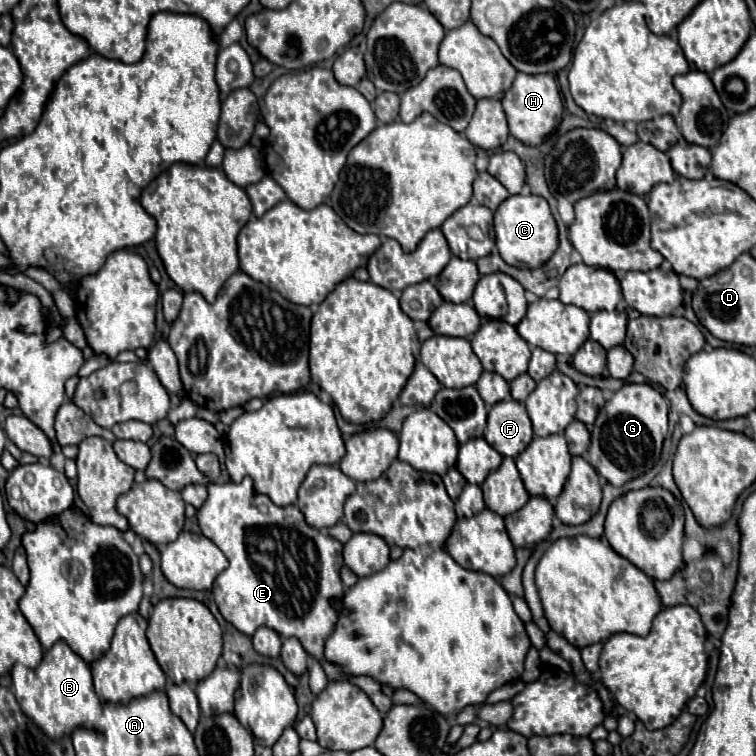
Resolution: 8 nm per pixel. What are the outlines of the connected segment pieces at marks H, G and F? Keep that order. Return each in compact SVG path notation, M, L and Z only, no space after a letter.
M518 73L512 87L502 97L502 107L508 117L510 135L522 141L524 145L540 145L556 131L562 117L562 99L554 75Z
M624 383L622 389L600 409L592 427L592 445L584 459L608 483L620 487L646 473L660 459L662 441L668 431L668 401L648 383Z
M508 399L494 405L488 413L484 439L504 457L518 457L532 441L532 423L524 403Z

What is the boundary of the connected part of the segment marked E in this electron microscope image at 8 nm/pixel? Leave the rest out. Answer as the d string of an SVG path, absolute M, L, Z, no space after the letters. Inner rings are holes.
M250 477L242 483L208 485L208 499L198 509L198 525L202 535L218 545L230 563L214 581L214 601L226 621L248 637L258 627L270 627L280 637L296 637L322 663L330 681L348 679L358 685L380 713L392 707L378 681L372 677L346 677L338 665L330 665L322 657L322 645L326 645L326 637L334 633L334 625L338 623L338 609L332 603L344 593L340 579L340 569L344 567L340 541L306 525L296 505L274 505L270 497L254 489Z

